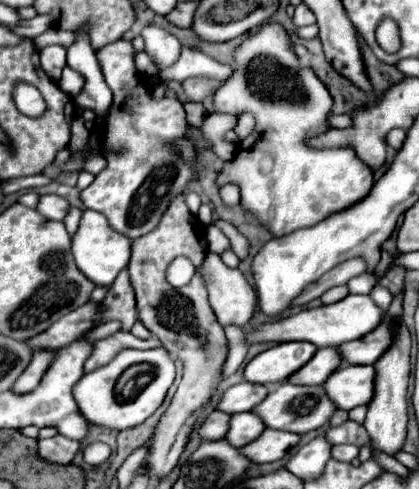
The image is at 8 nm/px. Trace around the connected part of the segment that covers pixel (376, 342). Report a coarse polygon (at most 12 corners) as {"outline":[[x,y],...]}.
{"outline":[[403,290],[393,296],[375,332],[341,344],[347,364],[373,364],[391,344]]}

